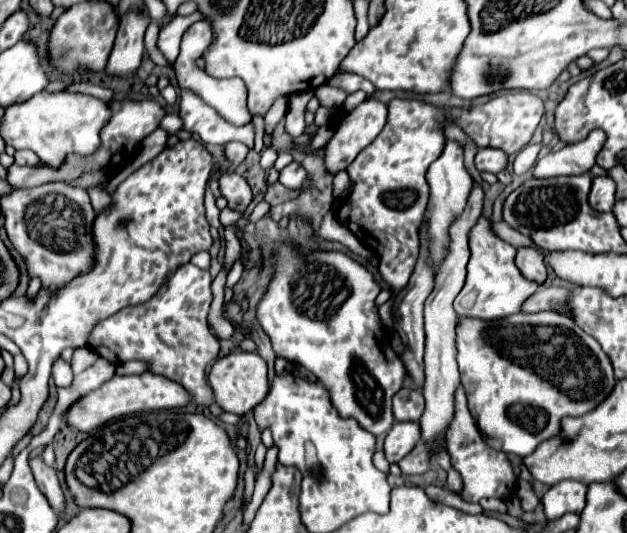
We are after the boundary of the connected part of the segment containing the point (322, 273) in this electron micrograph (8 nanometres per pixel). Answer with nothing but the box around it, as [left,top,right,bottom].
[256,239,406,435]

